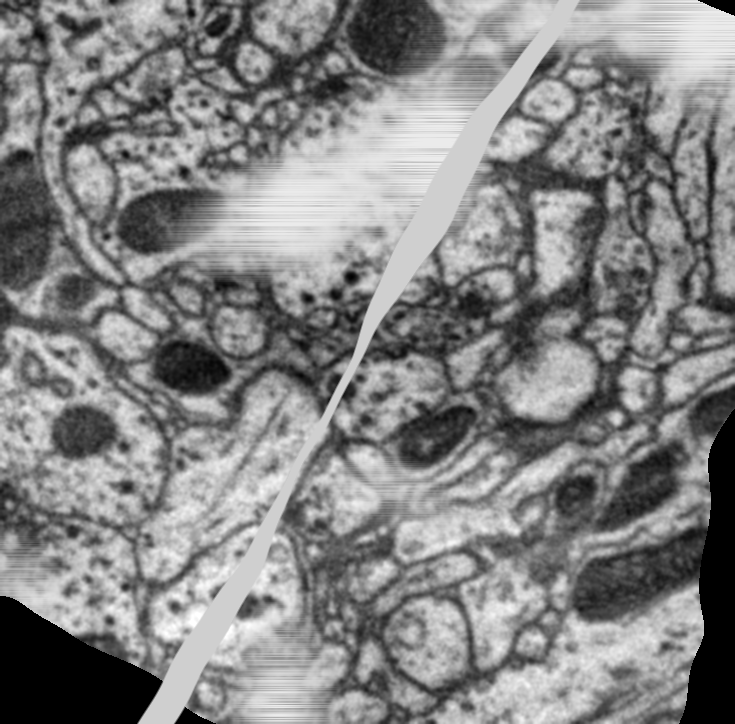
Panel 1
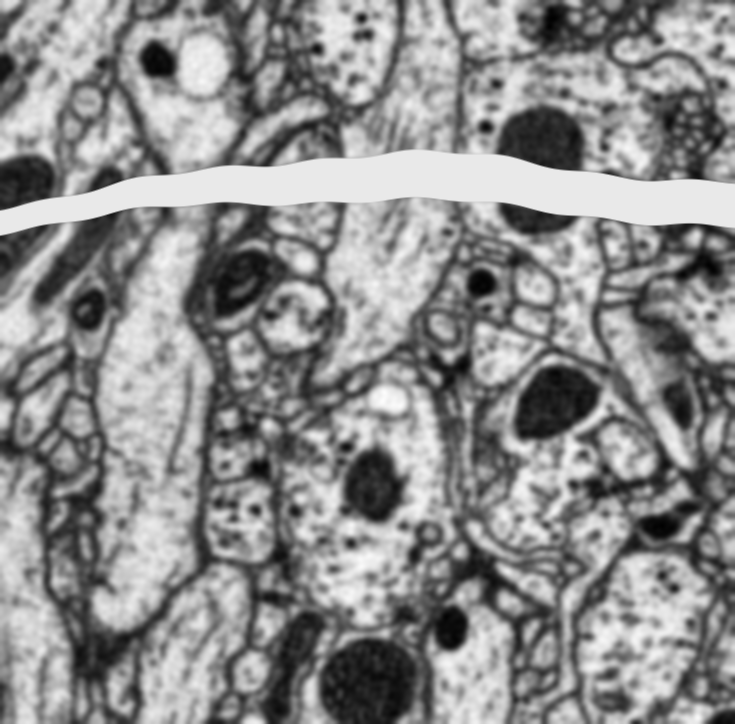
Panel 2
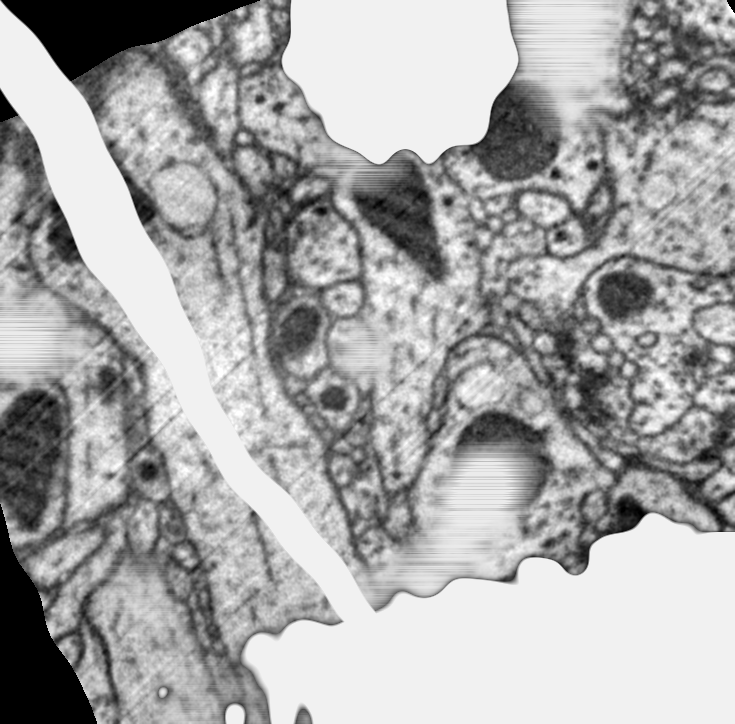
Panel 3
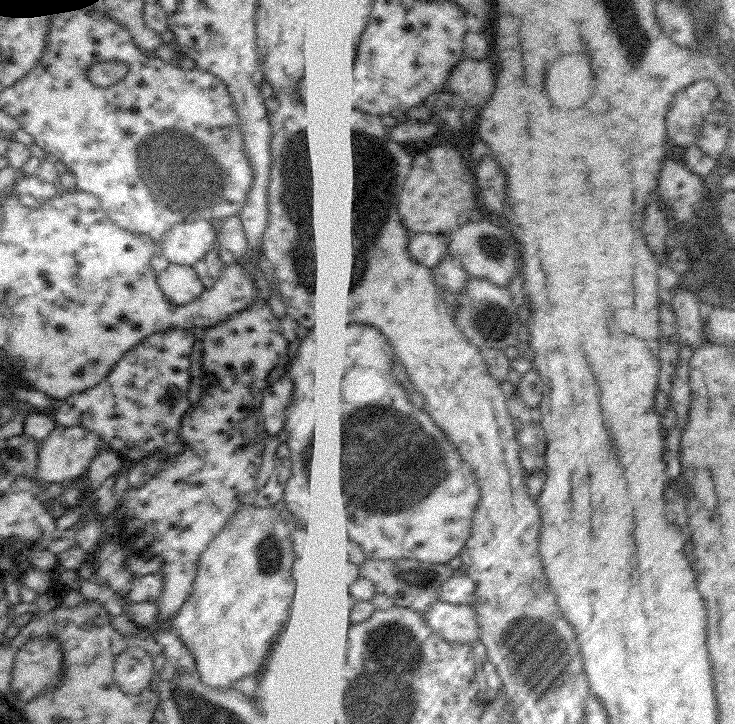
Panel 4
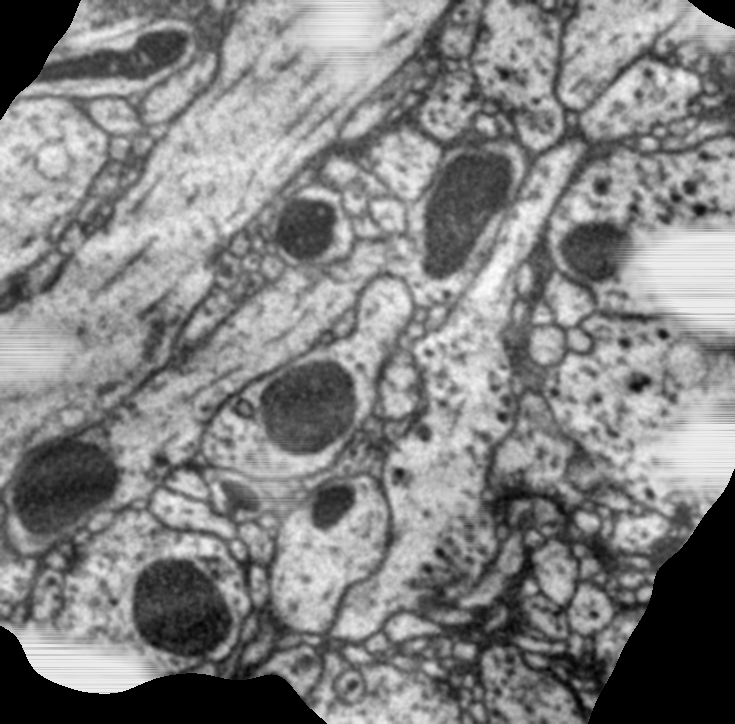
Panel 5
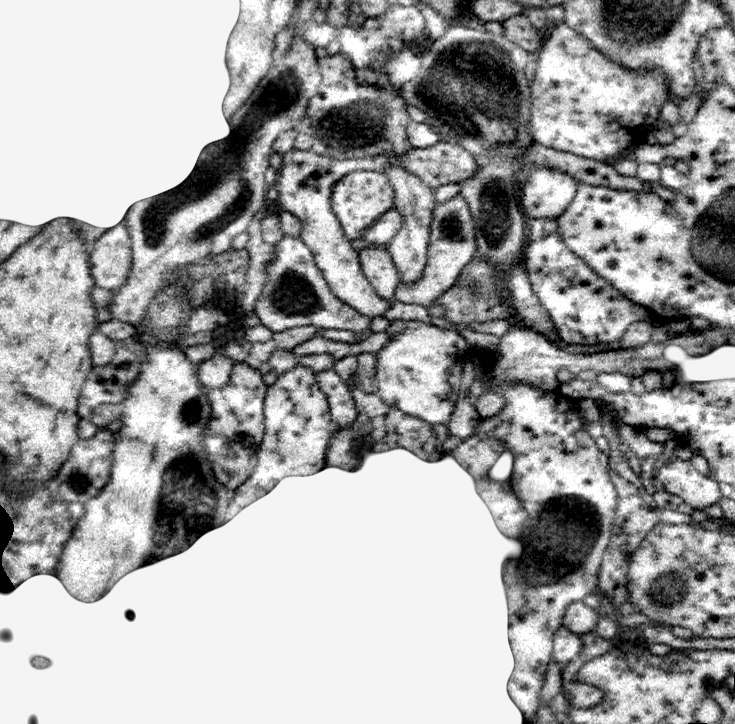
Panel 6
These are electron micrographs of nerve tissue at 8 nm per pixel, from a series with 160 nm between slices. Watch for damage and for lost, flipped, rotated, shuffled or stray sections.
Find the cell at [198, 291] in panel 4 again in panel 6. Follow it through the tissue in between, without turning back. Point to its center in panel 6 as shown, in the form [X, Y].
[586, 310]

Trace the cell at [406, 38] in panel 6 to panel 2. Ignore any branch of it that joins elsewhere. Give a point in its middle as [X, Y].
[351, 29]

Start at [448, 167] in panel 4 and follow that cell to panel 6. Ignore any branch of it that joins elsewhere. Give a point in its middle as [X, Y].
[359, 199]

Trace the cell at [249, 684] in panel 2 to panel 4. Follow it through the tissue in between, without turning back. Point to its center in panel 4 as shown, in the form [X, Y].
[455, 623]

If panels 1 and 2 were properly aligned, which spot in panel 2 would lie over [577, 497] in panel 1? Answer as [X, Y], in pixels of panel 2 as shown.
[89, 286]

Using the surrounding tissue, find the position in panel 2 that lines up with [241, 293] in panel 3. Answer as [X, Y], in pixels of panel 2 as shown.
[216, 209]

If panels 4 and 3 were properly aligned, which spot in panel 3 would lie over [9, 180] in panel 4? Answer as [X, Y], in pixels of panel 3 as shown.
[672, 59]

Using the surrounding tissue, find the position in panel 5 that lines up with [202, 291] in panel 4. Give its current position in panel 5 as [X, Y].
[524, 345]

